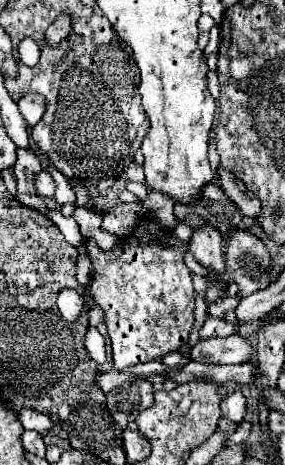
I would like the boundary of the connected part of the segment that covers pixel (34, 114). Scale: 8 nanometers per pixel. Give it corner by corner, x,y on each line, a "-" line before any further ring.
26,94
18,100
18,108
20,114
24,116
24,120
28,122
28,126
36,126
42,118
42,114
46,112
46,100
38,94

